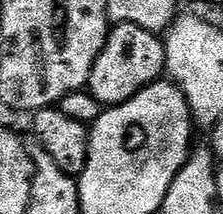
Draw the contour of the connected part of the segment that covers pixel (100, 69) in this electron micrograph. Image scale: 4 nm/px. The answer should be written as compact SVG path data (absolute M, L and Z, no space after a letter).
M120 23L111 26L110 34L106 36L104 49L100 53L100 57L96 57L96 65L92 65L88 90L92 97L96 97L96 101L102 103L103 108L115 107L124 101L128 101L132 97L136 97L136 93L140 93L140 89L159 82L159 80L163 78L165 71L165 42L163 42L155 32L149 31L148 29L140 29L140 25Z

